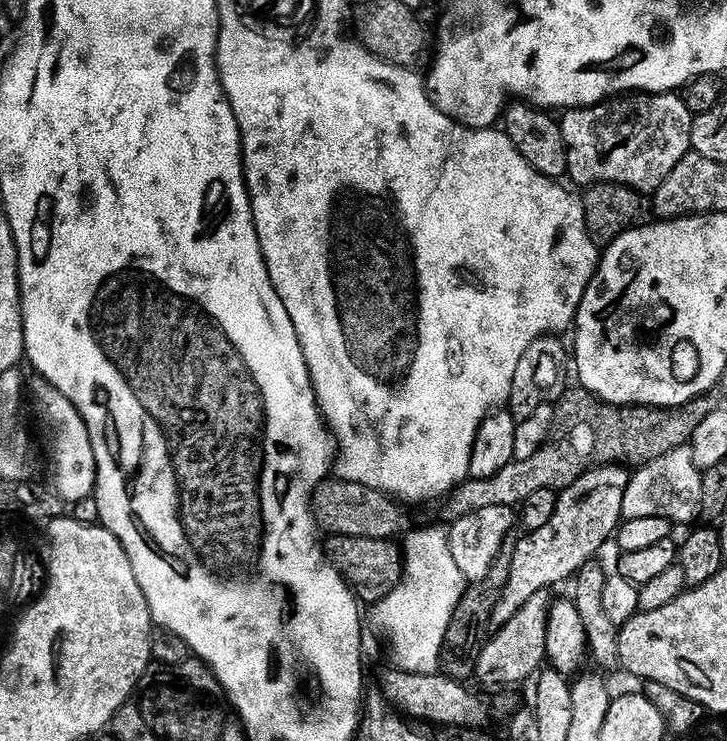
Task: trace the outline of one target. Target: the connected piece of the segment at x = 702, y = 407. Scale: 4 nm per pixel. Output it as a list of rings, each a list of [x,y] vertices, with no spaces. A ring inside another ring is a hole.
[[[583,386],[575,387],[569,387],[555,401],[548,441],[538,454],[525,460],[513,460],[490,478],[469,478],[447,493],[448,512],[452,518],[469,516],[478,510],[486,510],[486,506],[515,509],[537,490],[559,493],[569,488],[590,468],[606,464],[641,466],[654,462],[656,458],[687,445],[702,418],[710,411],[709,401],[704,398],[692,400],[680,408],[617,406],[597,400]]]

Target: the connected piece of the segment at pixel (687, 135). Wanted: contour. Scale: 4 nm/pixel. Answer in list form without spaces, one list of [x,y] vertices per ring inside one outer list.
[[[624,94],[619,98],[609,98],[603,104],[591,104],[588,108],[574,108],[565,111],[563,116],[564,120],[559,121],[559,126],[564,135],[564,145],[568,151],[566,176],[567,179],[572,179],[576,184],[584,184],[583,186],[591,186],[597,182],[621,184],[627,188],[633,188],[635,192],[651,194],[658,190],[658,186],[662,186],[662,182],[666,182],[666,178],[670,178],[670,170],[674,170],[674,166],[678,166],[678,162],[682,162],[682,158],[686,158],[688,153],[692,151],[692,121],[694,117],[690,114],[690,110],[686,110],[683,99],[676,94]]]

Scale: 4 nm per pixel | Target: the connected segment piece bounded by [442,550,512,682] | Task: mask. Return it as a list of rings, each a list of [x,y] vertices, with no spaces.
[[[502,550],[497,554],[490,570],[486,570],[486,576],[481,580],[471,581],[465,587],[462,598],[454,610],[454,618],[450,618],[450,626],[446,626],[442,672],[450,679],[468,682],[468,679],[471,681],[475,677],[480,651],[484,649],[490,636],[494,606],[498,606],[498,602],[502,598],[502,590],[506,590],[506,582],[510,578],[511,561],[511,551]]]

